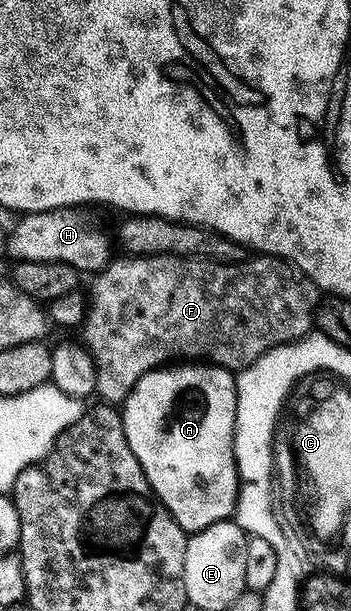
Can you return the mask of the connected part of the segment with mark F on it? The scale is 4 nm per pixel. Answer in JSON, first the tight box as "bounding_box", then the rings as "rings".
{"bounding_box":[79,253,315,400],"rings":[[[257,253],[242,263],[222,263],[215,259],[184,255],[121,258],[125,259],[114,258],[102,271],[92,276],[93,284],[87,288],[88,311],[79,327],[83,346],[97,366],[97,386],[100,394],[109,398],[106,400],[124,400],[147,372],[156,371],[174,361],[204,361],[209,365],[228,367],[234,373],[239,372],[265,351],[281,343],[293,343],[314,330],[315,303],[305,292],[306,284],[286,260],[276,255]]]}

